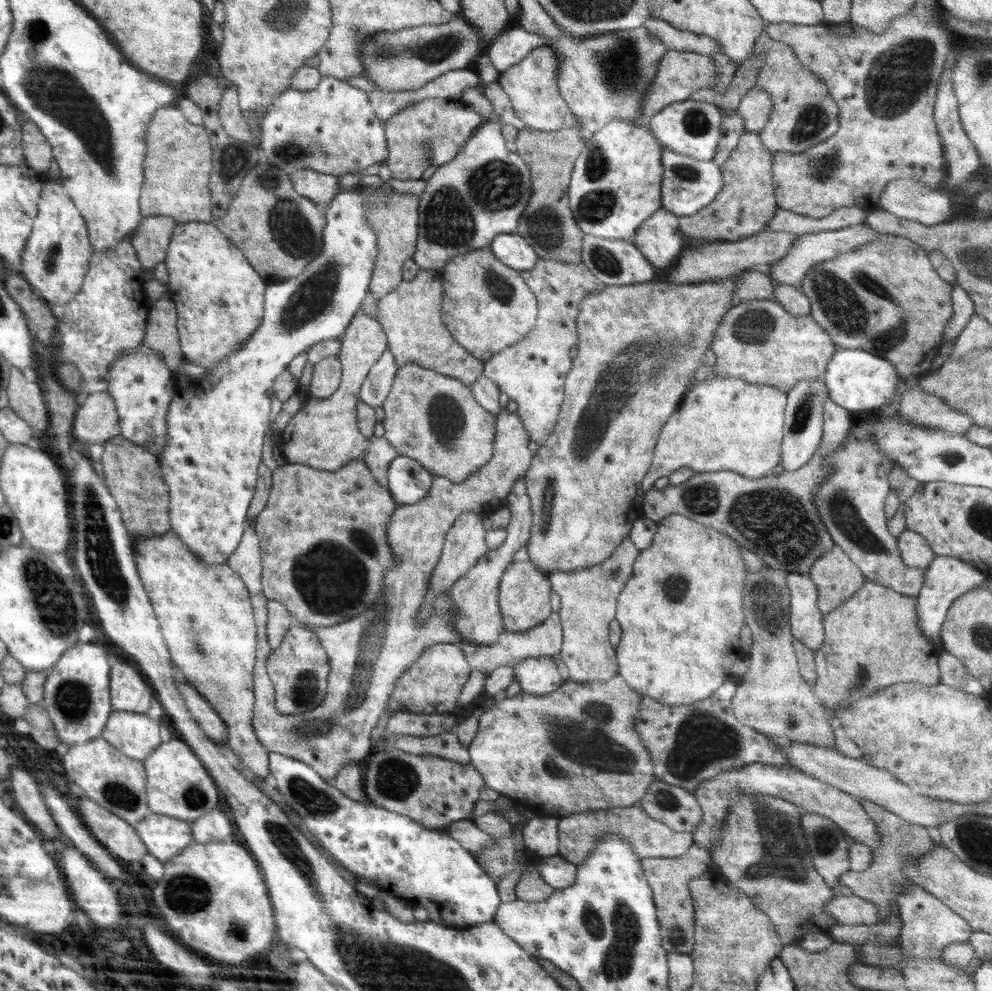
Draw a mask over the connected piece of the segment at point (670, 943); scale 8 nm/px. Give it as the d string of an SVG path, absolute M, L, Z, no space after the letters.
M693 842L692 846L688 848L688 852L682 856L672 859L645 858L641 860L641 865L653 892L657 919L660 925L661 945L667 952L676 951L689 955L695 943L695 912L687 884L689 880L702 876L712 866L709 851Z

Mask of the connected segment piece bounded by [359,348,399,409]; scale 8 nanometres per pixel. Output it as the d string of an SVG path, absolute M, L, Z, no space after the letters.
M387 348L366 375L359 392L359 400L372 408L381 408L392 389L398 369L394 355Z

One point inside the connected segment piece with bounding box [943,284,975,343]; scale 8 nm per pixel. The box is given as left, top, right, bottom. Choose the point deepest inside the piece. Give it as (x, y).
(963, 310)

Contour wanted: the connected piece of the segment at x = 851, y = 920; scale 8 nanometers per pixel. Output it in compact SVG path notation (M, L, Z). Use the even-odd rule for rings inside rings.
M839 890L825 906L825 913L840 925L875 925L879 922L877 912L877 906L869 900L856 895L841 895Z

